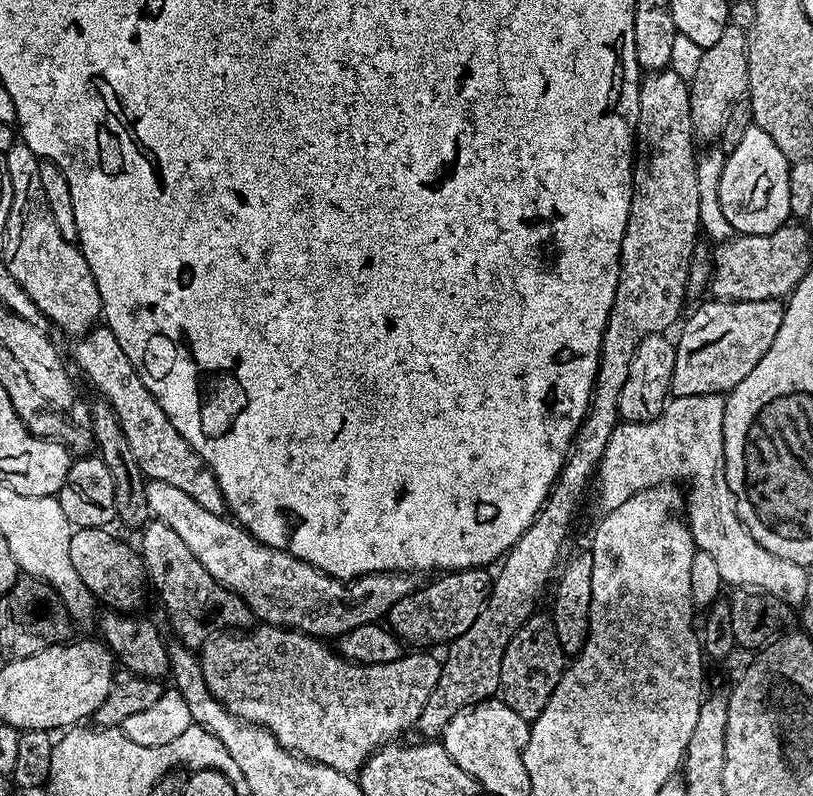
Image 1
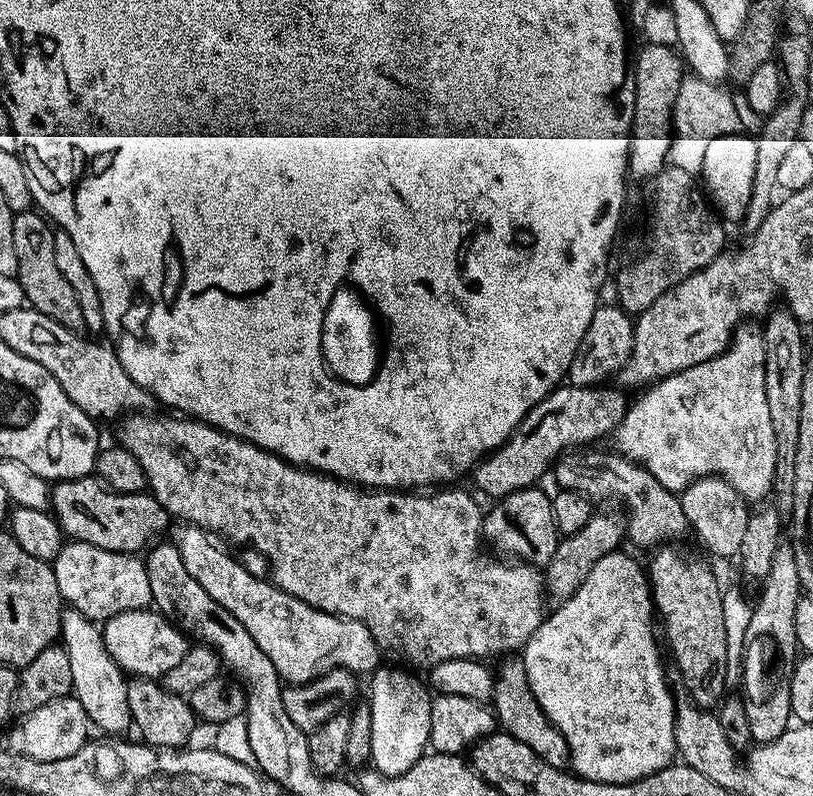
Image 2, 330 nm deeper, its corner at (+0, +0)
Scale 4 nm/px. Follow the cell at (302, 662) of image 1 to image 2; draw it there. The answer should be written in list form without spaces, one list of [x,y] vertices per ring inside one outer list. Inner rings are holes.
[[[184,526],[181,529],[178,547],[182,554],[182,562],[186,562],[186,570],[190,570],[190,578],[194,578],[198,582],[198,586],[202,586],[202,590],[206,590],[206,594],[210,594],[210,598],[214,598],[214,602],[218,602],[218,606],[226,606],[226,610],[230,610],[230,614],[234,614],[234,618],[238,618],[238,622],[242,622],[242,626],[246,626],[246,630],[250,630],[250,638],[254,638],[254,642],[258,642],[258,646],[262,649],[262,654],[266,654],[266,658],[270,658],[270,662],[274,662],[281,681],[316,680],[322,674],[335,668],[349,670],[361,668],[366,674],[372,674],[381,667],[380,648],[374,642],[370,630],[366,630],[366,626],[362,626],[362,622],[326,614],[322,610],[286,594],[281,588],[276,587],[271,579],[264,577],[263,580],[262,577],[247,572],[234,557],[227,556],[220,548],[215,548],[212,545],[213,537],[204,529],[195,526]]]

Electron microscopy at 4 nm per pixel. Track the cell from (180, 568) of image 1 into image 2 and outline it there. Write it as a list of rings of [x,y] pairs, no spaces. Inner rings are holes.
[[[95,475],[53,483],[50,488],[50,512],[60,524],[63,535],[69,541],[81,540],[90,546],[102,546],[102,550],[131,552],[133,554],[143,553],[149,547],[150,542],[163,537],[160,535],[167,530],[168,523],[170,523],[167,510],[147,491],[135,492],[134,494],[114,492],[112,489],[104,487]]]

